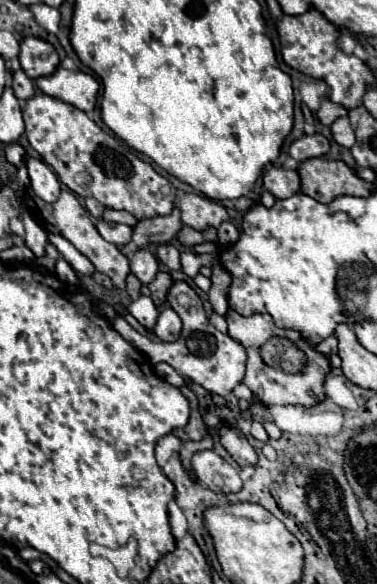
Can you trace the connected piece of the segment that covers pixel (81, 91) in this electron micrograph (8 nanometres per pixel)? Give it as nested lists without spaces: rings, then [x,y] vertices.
[[[59,67],[51,75],[35,79],[35,83],[45,95],[61,99],[85,113],[89,113],[97,103],[99,83],[93,75],[87,75],[83,71]]]

